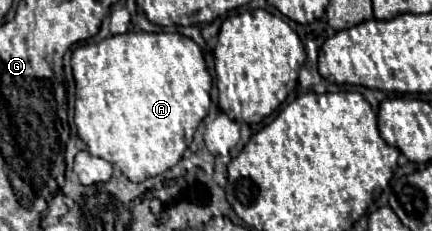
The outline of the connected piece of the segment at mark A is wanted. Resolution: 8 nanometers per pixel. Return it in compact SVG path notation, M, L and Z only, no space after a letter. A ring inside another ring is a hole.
M145 31L111 35L99 43L79 45L71 55L71 65L77 83L75 125L91 155L119 165L123 175L133 183L161 175L177 165L211 105L211 75L207 73L203 52L193 39L181 33Z

